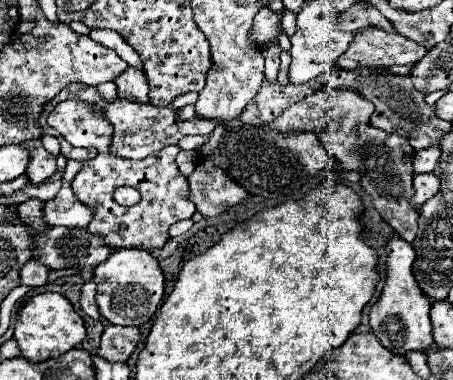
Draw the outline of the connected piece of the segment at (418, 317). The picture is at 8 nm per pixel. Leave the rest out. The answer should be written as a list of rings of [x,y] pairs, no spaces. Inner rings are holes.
[[[392,234],[388,238],[388,242],[384,244],[384,250],[386,250],[386,286],[370,310],[372,332],[388,350],[394,350],[402,356],[410,350],[422,352],[428,346],[432,346],[434,340],[432,340],[432,326],[430,326],[430,318],[428,318],[430,300],[420,290],[418,280],[412,272],[416,252],[414,252],[412,244],[408,244],[398,234]]]

